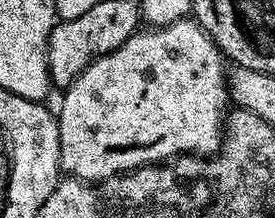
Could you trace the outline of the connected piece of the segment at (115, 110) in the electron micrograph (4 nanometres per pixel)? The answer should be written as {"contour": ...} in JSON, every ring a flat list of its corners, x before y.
{"contour":[[183,18,165,24,162,28,151,27,150,32,139,30,128,37,124,46,112,50,108,54,95,57,89,66,70,83,61,93,62,105,56,108,56,119,60,130,60,162,59,169,67,177,83,182,101,182,109,180,117,174,123,174,143,166,160,165,171,158,193,154,203,158,209,157,222,146,224,121,228,115,228,64,222,52,214,45,213,40,193,18]]}

